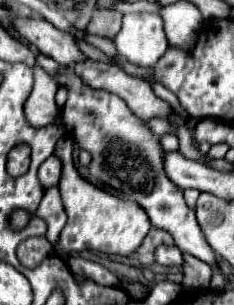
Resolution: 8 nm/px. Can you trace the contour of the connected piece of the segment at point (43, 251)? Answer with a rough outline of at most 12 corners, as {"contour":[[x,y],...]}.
{"contour":[[44,236],[28,238],[18,246],[26,268],[38,266],[54,248]]}

